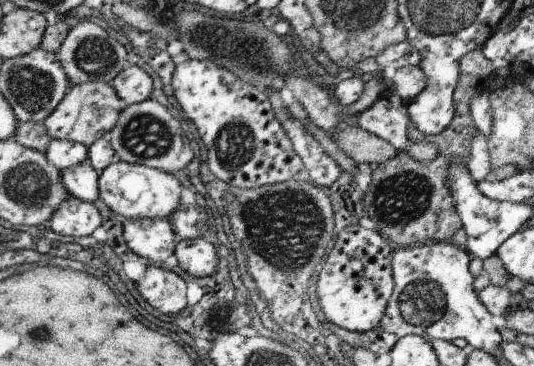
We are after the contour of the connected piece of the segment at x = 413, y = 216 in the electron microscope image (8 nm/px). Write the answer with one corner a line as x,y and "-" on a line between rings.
477,49
460,58
458,85
453,102
455,114
450,125
440,134
422,134
416,130
412,120
408,122
408,139
414,142
434,143
438,146
438,154
434,160
416,161
402,150
394,158
378,165
374,170
368,192
364,193
364,210
376,226
390,242
400,242
404,236
418,238
421,244
452,241
452,237
463,228
458,212
454,208
454,200
450,196
446,172
454,160
468,161
471,156
472,140
476,136
476,128
470,117
470,100
483,92
484,82
494,74
495,68
484,56
483,50

